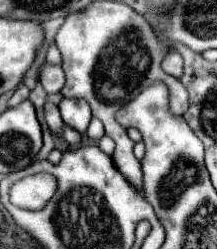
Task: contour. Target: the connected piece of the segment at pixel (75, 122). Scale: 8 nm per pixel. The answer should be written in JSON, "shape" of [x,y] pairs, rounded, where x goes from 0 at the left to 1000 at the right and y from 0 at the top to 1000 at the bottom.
{"shape":[[[286,398],[276,414],[276,454],[286,478],[313,510],[350,518],[359,534],[396,534],[424,454],[415,454],[415,422],[396,406],[369,398]]]}

